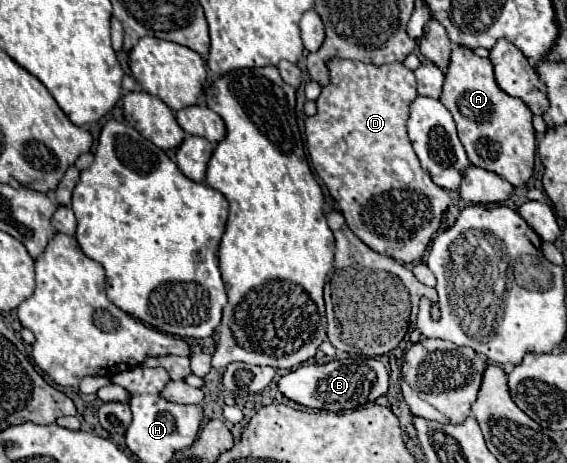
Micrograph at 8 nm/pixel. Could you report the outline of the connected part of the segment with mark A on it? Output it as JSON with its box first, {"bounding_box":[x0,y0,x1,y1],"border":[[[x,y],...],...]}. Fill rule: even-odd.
{"bounding_box":[439,46,535,188],"border":[[[455,46],[439,100],[453,114],[459,138],[473,166],[499,174],[515,188],[531,178],[535,160],[533,114],[523,100],[511,98],[497,86],[489,58],[479,58],[465,46]]]}

